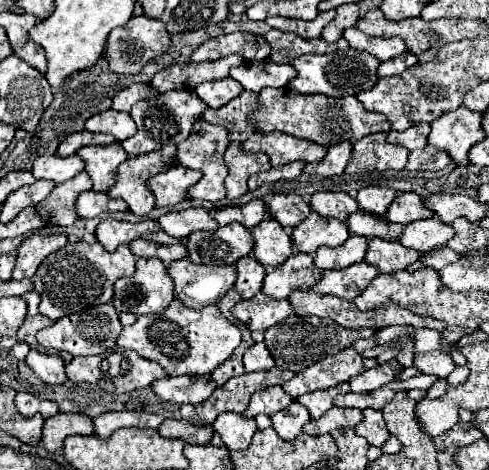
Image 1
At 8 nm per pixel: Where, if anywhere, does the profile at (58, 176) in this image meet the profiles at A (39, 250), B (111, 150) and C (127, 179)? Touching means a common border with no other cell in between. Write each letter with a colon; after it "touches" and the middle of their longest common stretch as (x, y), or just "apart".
A: apart
B: touches (82, 159)
C: apart

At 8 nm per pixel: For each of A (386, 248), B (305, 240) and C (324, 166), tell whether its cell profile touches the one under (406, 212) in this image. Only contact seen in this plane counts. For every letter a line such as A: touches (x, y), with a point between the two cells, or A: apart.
A: apart
B: apart
C: apart

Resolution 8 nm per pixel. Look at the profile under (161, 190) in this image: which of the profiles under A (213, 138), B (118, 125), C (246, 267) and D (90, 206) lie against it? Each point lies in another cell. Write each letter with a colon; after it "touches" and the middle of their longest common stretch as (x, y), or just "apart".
A: touches (191, 169)
B: apart
C: apart
D: apart

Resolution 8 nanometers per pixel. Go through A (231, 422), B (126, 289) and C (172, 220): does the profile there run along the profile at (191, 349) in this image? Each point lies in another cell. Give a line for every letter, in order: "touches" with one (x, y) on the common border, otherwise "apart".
A: apart
B: touches (158, 312)
C: apart

